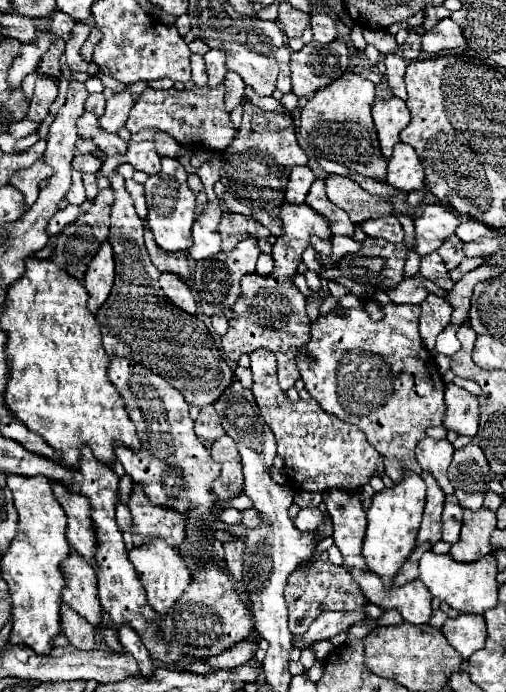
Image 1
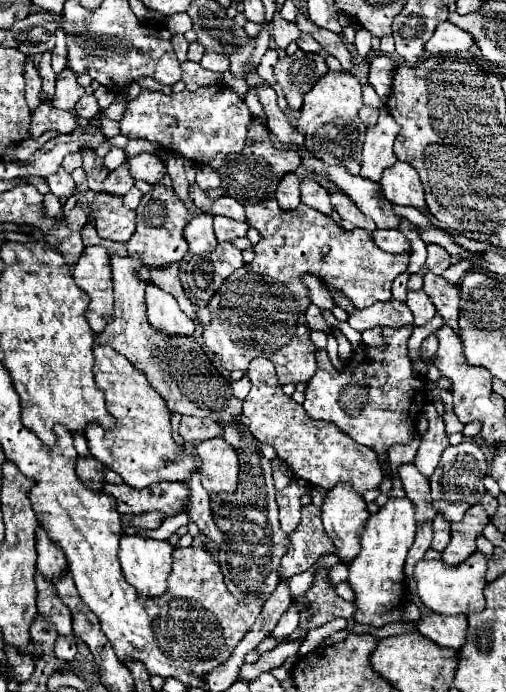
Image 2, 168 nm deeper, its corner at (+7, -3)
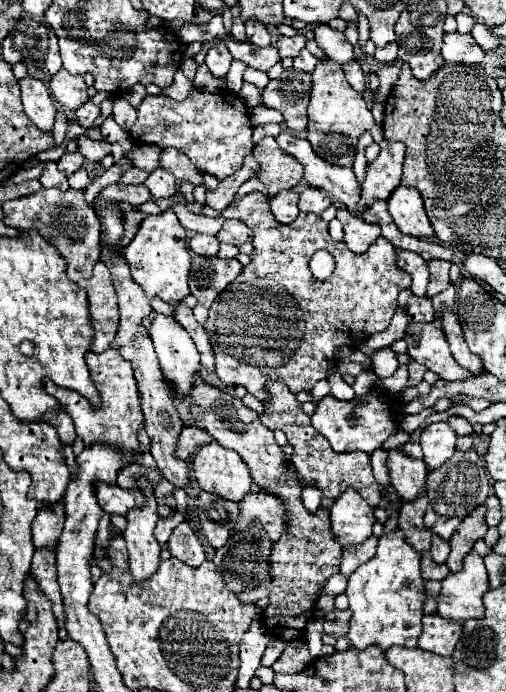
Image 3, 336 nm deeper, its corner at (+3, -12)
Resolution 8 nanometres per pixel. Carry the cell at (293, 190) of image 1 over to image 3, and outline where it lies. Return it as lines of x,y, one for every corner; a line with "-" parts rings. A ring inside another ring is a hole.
283,190
269,200
271,212
281,224
291,224
297,218
299,214
297,202
299,202
299,194
295,190

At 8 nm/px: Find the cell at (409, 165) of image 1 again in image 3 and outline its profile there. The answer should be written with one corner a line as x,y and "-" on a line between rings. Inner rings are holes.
399,186
389,196
387,202
389,202
389,214
393,216
393,222
399,226
399,230
419,238
429,238
435,234
425,214
425,206
423,206
423,198
419,196
419,190
409,186

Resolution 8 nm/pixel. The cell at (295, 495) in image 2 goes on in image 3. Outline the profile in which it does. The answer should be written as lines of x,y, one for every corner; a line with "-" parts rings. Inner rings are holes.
247,494
243,498
241,518
235,530
243,530
253,516
257,516
263,528
269,532
269,538
275,542
287,530
287,508
279,496
273,494

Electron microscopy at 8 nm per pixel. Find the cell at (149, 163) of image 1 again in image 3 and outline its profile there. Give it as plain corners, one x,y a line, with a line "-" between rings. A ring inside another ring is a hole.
155,168
143,184
149,188
153,198
169,198
177,192
175,190
175,176
171,176
171,172
167,172
163,168

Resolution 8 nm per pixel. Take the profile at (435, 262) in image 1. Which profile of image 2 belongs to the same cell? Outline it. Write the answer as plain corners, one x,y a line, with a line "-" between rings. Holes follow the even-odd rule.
427,273
423,291
429,295
429,299
433,301
437,313
445,319
445,323
455,331
455,335
459,335
459,327
457,327
459,289
453,287
451,283
447,283
443,277

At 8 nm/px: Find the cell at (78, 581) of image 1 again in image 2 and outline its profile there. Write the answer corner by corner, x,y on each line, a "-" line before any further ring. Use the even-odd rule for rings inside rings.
43,527
37,529
37,569
47,577
57,577
67,569
67,559
57,541
53,541

